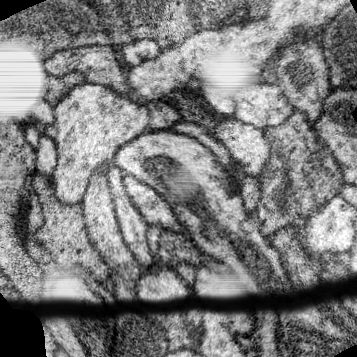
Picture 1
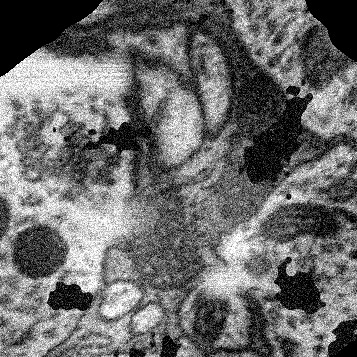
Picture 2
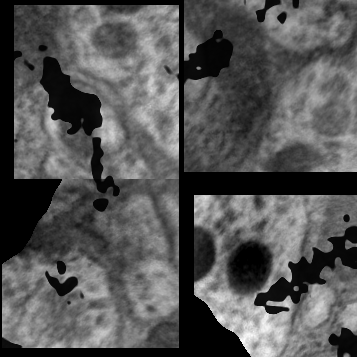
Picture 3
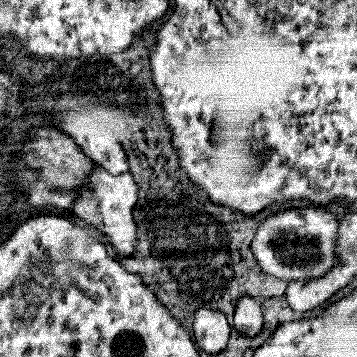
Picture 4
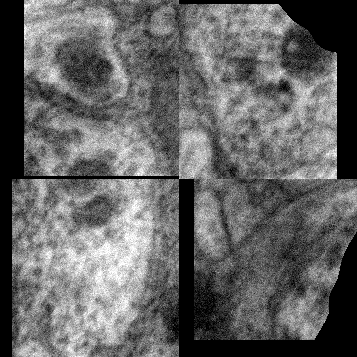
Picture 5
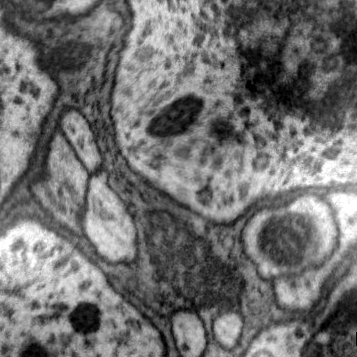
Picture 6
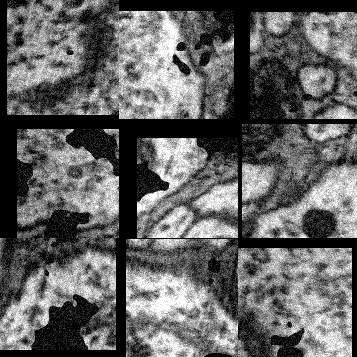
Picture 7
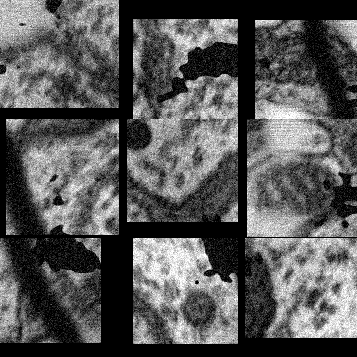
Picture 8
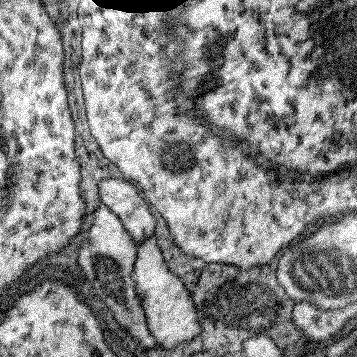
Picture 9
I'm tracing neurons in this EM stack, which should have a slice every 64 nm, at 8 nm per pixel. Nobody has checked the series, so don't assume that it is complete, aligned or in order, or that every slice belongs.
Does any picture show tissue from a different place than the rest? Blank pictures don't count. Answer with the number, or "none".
1

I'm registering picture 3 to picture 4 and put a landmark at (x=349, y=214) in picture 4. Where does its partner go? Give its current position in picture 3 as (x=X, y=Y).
(x=140, y=158)

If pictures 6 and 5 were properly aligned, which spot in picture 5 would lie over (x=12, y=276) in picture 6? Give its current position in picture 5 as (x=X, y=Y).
(x=296, y=144)

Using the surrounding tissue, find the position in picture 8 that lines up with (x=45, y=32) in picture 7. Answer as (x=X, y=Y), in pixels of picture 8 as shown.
(x=300, y=247)

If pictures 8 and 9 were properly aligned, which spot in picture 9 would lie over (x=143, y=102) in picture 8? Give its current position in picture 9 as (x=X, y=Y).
(x=224, y=43)

